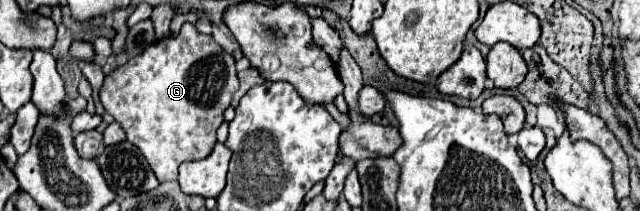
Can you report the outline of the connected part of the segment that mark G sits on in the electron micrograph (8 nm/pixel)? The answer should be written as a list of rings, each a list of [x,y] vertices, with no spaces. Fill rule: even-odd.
[[[184,24],[178,38],[164,38],[130,58],[104,78],[100,102],[122,126],[126,140],[134,144],[160,182],[176,180],[178,166],[186,160],[204,160],[216,144],[216,130],[224,122],[224,110],[238,90],[234,58],[212,36]]]

